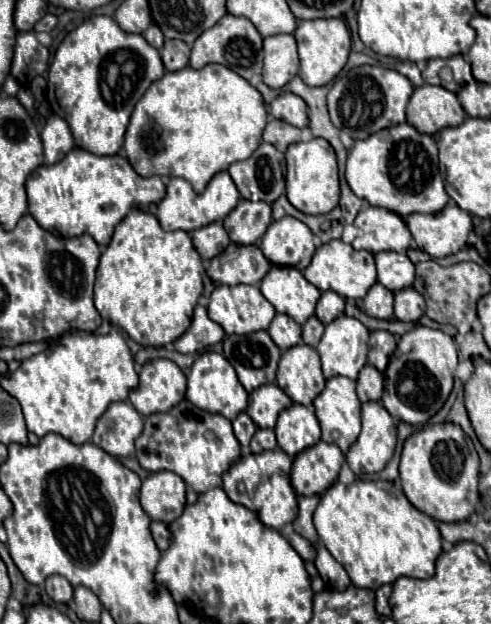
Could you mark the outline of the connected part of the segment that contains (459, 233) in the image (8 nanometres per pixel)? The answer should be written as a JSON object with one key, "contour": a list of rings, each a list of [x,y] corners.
{"contour":[[[447,205],[435,215],[413,213],[407,217],[407,225],[419,249],[435,259],[465,249],[467,235],[473,229],[471,215],[457,205]]]}

